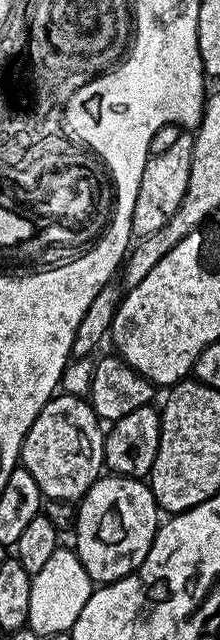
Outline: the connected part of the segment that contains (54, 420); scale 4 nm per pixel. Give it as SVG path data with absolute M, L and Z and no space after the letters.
M61 392L44 404L30 431L26 431L19 464L34 475L34 483L38 483L45 498L79 502L88 494L88 488L102 476L104 434L100 418L84 397Z

